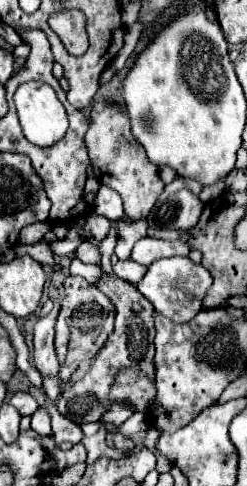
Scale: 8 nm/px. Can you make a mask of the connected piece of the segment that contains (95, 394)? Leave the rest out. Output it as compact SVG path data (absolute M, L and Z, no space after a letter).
M101 273L95 283L101 293L105 293L115 305L115 331L109 335L105 349L95 357L93 367L85 373L83 379L71 383L57 401L61 415L69 417L75 423L93 423L109 411L109 403L121 401L131 405L137 411L149 413L155 407L155 327L153 327L153 305L137 293L137 287L129 281L123 281L115 275Z

